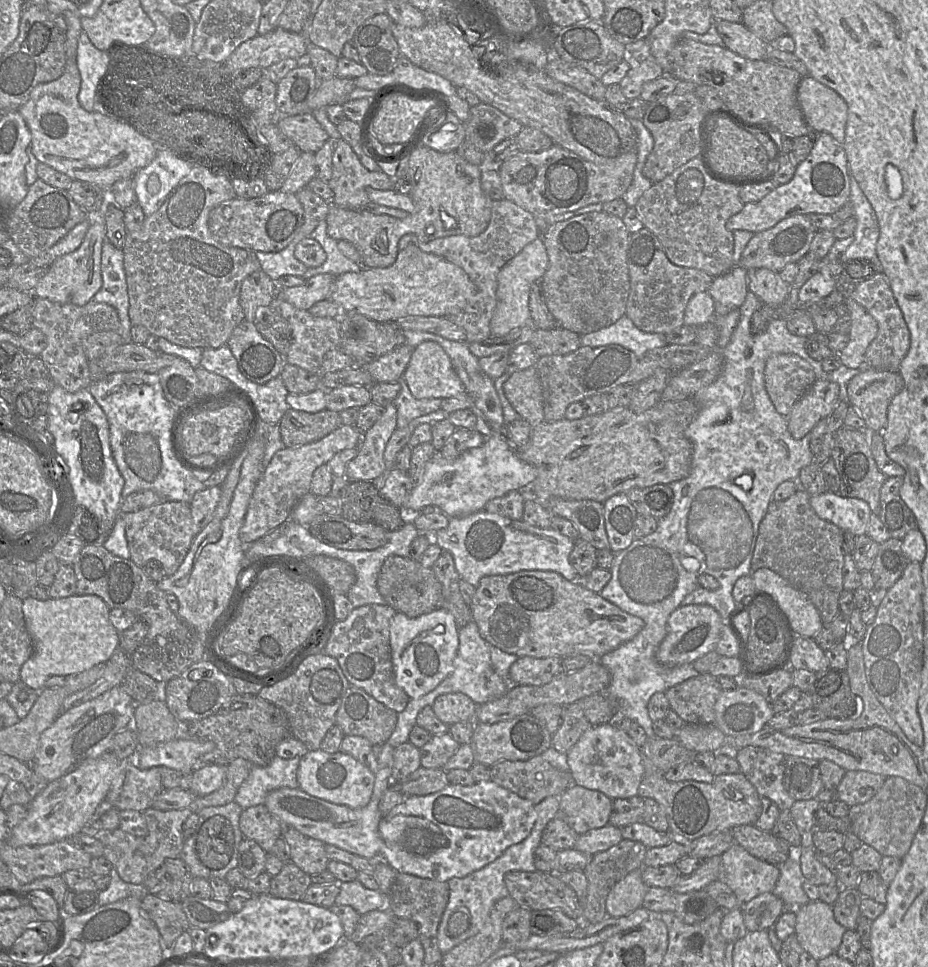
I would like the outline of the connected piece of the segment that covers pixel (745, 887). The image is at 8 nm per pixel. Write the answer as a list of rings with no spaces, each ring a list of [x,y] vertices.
[[[736,842],[721,858],[718,881],[726,884],[740,903],[747,903],[760,894],[774,890],[780,875],[778,865],[752,856]]]

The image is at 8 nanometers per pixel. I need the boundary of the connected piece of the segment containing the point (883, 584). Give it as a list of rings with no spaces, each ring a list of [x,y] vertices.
[[[890,538],[879,544],[877,556],[871,570],[875,587],[890,589],[902,576],[908,561],[902,552],[902,541]]]

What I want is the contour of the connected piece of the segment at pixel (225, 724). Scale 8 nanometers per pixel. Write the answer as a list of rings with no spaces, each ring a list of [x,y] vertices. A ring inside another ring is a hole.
[[[237,693],[231,699],[231,701],[229,703],[227,703],[222,708],[220,708],[215,714],[208,716],[204,719],[201,719],[199,721],[182,721],[182,722],[189,722],[188,729],[189,729],[189,734],[190,734],[191,739],[187,739],[187,740],[212,741],[215,744],[214,750],[212,750],[211,752],[205,754],[204,756],[202,756],[200,758],[201,767],[204,765],[208,765],[208,764],[219,764],[219,765],[227,766],[232,760],[234,760],[236,758],[246,759],[246,760],[250,761],[251,763],[253,763],[254,765],[267,766],[267,765],[269,765],[269,763],[272,761],[272,759],[276,755],[277,745],[280,742],[282,742],[285,738],[291,736],[290,725],[289,725],[288,718],[287,718],[285,712],[280,707],[276,706],[275,704],[273,704],[267,700],[264,700],[264,699],[260,698],[258,695],[254,695],[254,694],[238,694]]]

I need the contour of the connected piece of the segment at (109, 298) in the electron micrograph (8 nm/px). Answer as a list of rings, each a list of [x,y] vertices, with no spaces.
[[[105,240],[102,246],[101,276],[102,286],[89,302],[105,303],[115,308],[120,322],[117,333],[122,337],[123,344],[133,343],[123,251],[108,240]]]

